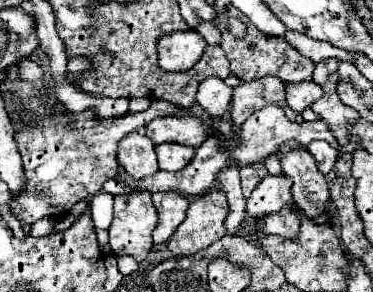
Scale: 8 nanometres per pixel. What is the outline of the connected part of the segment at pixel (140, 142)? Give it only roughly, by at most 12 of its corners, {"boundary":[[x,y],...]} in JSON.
{"boundary":[[145,127],[121,139],[117,159],[133,179],[159,171]]}

